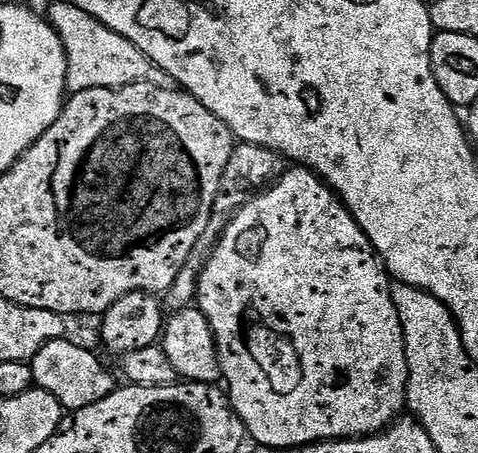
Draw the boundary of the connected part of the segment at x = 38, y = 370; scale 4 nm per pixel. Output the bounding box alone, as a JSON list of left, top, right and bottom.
[29,338,116,413]

